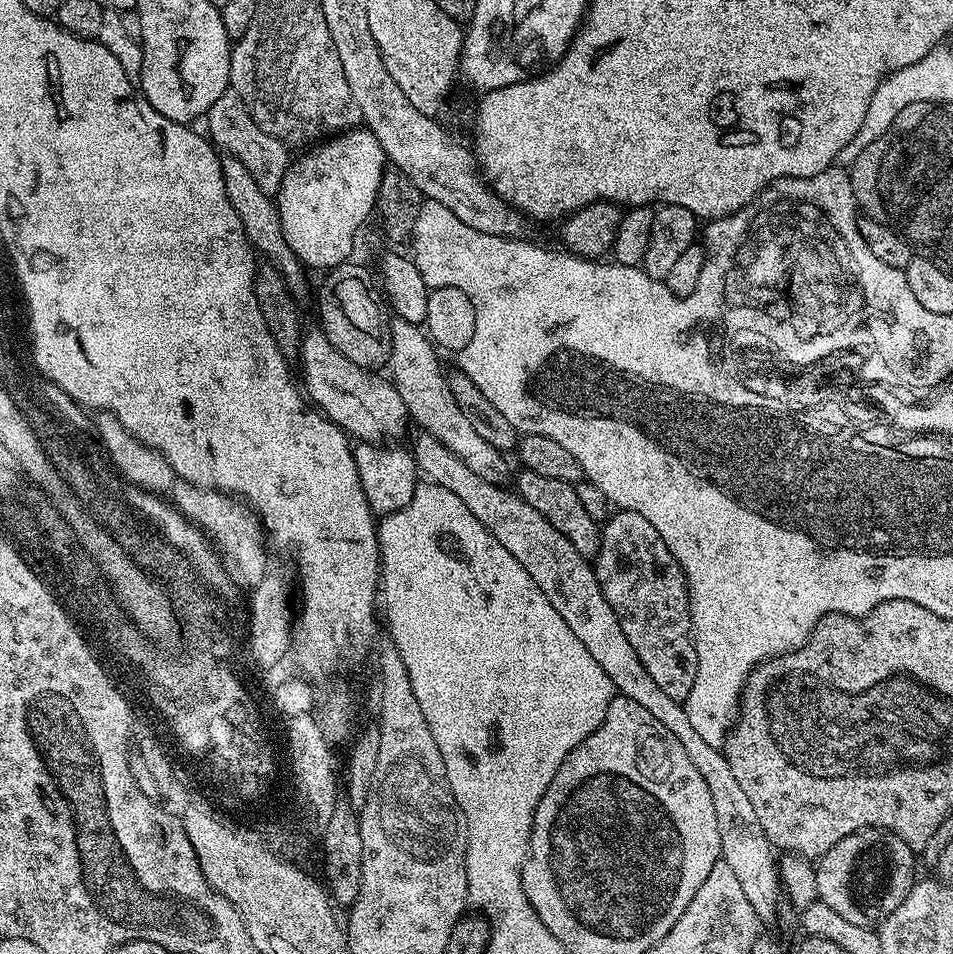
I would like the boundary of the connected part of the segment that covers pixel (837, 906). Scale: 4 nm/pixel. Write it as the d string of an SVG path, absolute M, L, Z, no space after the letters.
M863 828L837 842L816 864L819 900L826 902L846 922L876 928L890 918L910 894L918 879L917 853L902 838L884 828Z

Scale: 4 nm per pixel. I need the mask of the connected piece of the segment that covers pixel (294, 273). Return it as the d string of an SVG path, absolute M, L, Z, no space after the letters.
M224 154L220 156L220 165L222 166L222 182L226 186L226 198L230 198L230 206L242 218L242 230L246 230L246 238L253 249L267 263L273 264L277 270L284 275L284 280L288 284L288 291L293 296L300 298L308 288L306 269L301 264L294 250L286 246L286 238L282 234L282 218L276 209L276 201L273 197L267 196L262 190L258 190L258 182L254 182L254 177L250 175L250 170L238 162L238 158Z

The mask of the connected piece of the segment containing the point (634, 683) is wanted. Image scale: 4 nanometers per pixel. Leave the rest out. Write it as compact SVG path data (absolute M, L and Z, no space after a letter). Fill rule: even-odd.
M422 430L416 435L418 436L414 440L412 453L416 460L417 469L423 475L424 473L427 475L425 476L427 481L436 485L441 491L453 493L458 497L466 508L474 514L474 518L486 526L487 532L494 536L506 550L509 550L514 558L518 559L518 564L526 570L530 578L534 579L535 584L549 599L554 610L565 619L566 626L574 633L574 638L578 638L578 642L582 642L582 646L586 646L586 650L590 650L594 662L598 662L598 666L602 666L602 670L606 670L606 678L610 678L613 689L619 695L638 702L638 706L642 706L650 714L654 714L654 718L658 718L658 722L662 722L662 726L666 726L666 730L670 730L670 734L674 734L674 738L678 738L678 742L682 742L686 755L690 757L690 762L694 762L698 774L702 774L702 778L706 778L706 787L710 789L710 798L714 801L714 814L718 818L720 860L726 866L730 866L730 871L738 878L738 883L742 885L742 891L746 893L746 899L750 901L750 906L754 906L756 917L762 922L774 919L776 911L780 908L779 900L782 900L778 856L772 847L770 838L766 838L766 830L762 830L762 822L758 822L758 813L754 811L754 805L746 799L746 794L738 787L738 782L730 770L730 762L726 762L723 751L707 745L702 737L694 731L694 725L691 724L690 718L686 718L683 703L670 698L670 694L666 694L666 690L662 690L662 686L658 686L658 682L654 682L654 678L650 678L646 666L642 666L638 654L634 654L634 646L630 646L630 638L626 638L626 634L622 634L621 623L618 622L618 616L614 614L614 610L611 609L609 602L601 592L595 567L591 561L579 554L578 550L571 545L570 540L550 525L550 522L546 521L546 518L538 510L535 510L534 506L530 506L522 499L519 493L511 489L506 490L505 485L486 482L484 478L470 470L451 450L442 446L430 433Z

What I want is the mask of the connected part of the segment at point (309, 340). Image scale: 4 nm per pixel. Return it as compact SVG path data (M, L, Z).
M319 327L303 333L300 341L298 361L304 371L302 388L307 399L319 411L323 412L344 429L349 437L360 442L396 442L400 435L410 428L406 402L402 402L402 394L398 394L391 379L384 380L371 368L358 366L358 362L350 362L346 354L339 352L321 332Z

